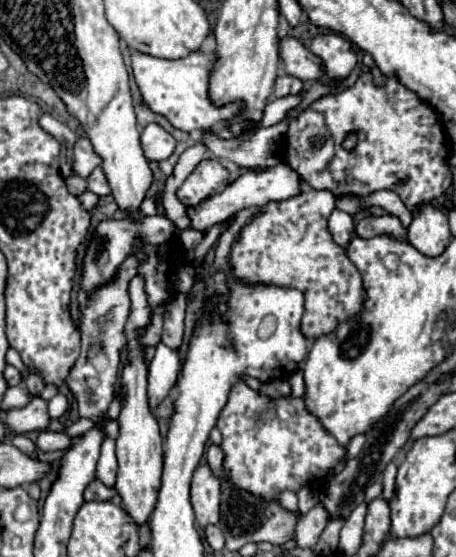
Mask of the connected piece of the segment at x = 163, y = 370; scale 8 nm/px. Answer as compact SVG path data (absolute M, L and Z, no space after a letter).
M158 344L156 354L150 362L150 370L148 370L150 408L156 408L168 396L168 392L178 380L180 368L182 368L182 362L180 362L178 352L164 344Z

